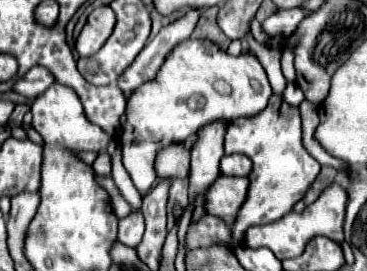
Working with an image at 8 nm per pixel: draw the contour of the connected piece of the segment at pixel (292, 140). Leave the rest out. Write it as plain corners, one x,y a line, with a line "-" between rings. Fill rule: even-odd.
276,94
270,98
270,104
260,114
252,118
236,118
230,122
224,150
242,152
254,162
254,168
248,176
250,178
248,198
242,204
238,218
232,226
232,236
236,244
242,244
246,228
276,222
288,212
292,212
294,204
304,198
306,190
312,186
322,168
302,144
302,124
298,108
286,104
284,98

